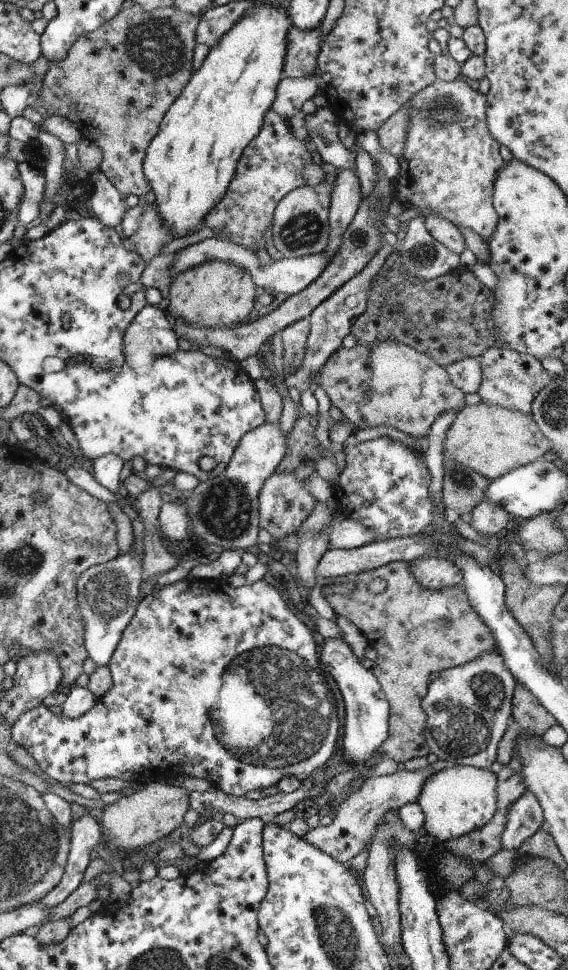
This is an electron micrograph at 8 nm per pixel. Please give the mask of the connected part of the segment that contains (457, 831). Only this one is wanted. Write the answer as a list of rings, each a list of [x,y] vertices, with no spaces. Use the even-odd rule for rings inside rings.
[[[451,765],[426,778],[418,803],[424,813],[424,828],[442,843],[478,831],[492,820],[497,809],[498,778],[490,769]]]

